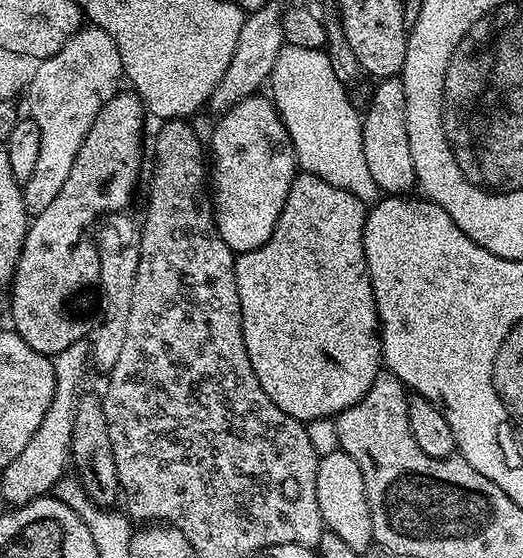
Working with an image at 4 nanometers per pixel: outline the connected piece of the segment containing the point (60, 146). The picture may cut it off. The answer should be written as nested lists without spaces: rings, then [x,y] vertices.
[[[95,26],[81,27],[80,31],[74,34],[74,38],[70,38],[70,42],[66,42],[66,46],[58,50],[58,54],[41,60],[37,73],[26,89],[27,115],[34,122],[38,122],[38,131],[42,133],[42,143],[38,149],[38,162],[34,166],[34,174],[30,174],[30,178],[22,184],[24,205],[28,213],[35,214],[46,210],[46,206],[54,202],[54,197],[58,195],[58,190],[62,190],[62,185],[70,174],[70,166],[74,164],[74,158],[86,134],[90,132],[90,126],[94,126],[94,118],[98,118],[107,100],[116,95],[121,87],[123,76],[122,58],[118,54],[118,46],[114,46],[114,38],[110,38],[110,34]]]

